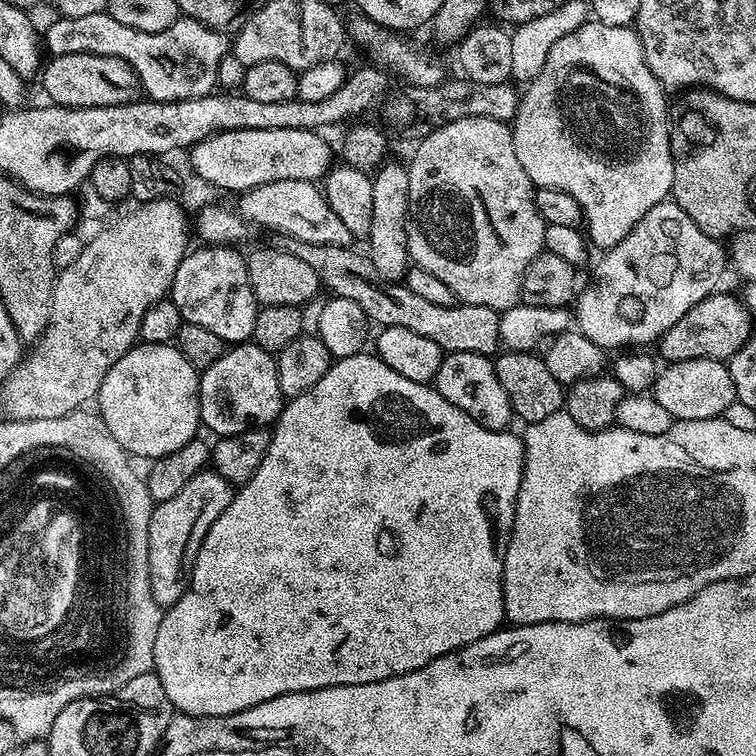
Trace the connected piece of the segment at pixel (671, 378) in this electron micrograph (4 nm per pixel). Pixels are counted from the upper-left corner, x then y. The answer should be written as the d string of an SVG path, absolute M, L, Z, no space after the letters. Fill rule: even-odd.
M694 358L677 360L664 367L659 369L654 395L665 410L670 410L673 421L714 420L723 417L726 406L737 400L734 378L730 378L730 370L725 361Z

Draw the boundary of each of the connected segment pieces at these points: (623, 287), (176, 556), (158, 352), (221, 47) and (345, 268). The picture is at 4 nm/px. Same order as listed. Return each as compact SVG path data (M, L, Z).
M671 199L664 200L658 206L646 210L646 214L618 242L613 248L607 249L604 256L596 264L596 273L593 274L593 284L588 289L579 293L574 304L574 320L578 325L578 331L590 342L594 342L600 348L611 350L628 350L633 346L648 346L651 342L659 341L661 336L686 314L702 298L712 295L717 291L720 275L726 268L726 248L719 239L702 234L698 226Z
M214 470L194 474L174 498L156 504L150 514L149 580L154 602L165 610L173 608L192 581L192 567L198 558L198 550L212 524L219 521L222 510L228 509L234 495L234 486Z
M175 343L133 346L125 356L118 358L106 374L98 397L98 415L106 422L106 430L114 434L118 446L125 448L133 457L145 456L148 462L174 450L182 450L186 442L197 439L200 423L200 372L182 358Z
M105 10L82 17L61 15L48 29L43 29L42 44L47 51L49 48L52 56L102 54L120 58L132 68L147 99L174 102L207 96L217 87L218 62L230 48L224 36L223 31L187 18L175 20L161 32L139 32L130 26L122 26L118 18Z
M293 239L288 244L288 252L294 254L294 258L302 258L306 266L311 266L318 274L321 285L325 289L329 288L333 297L353 299L373 325L376 323L376 326L386 328L402 326L402 330L414 330L414 334L422 334L422 338L438 342L445 353L461 352L491 357L501 347L501 313L497 309L463 302L453 302L446 306L438 306L438 302L426 302L426 298L414 294L407 283L383 280L367 255L363 251L355 252L354 249L352 246L311 244Z

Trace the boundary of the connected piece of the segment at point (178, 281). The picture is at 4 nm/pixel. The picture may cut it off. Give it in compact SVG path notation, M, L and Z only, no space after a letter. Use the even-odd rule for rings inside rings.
M200 246L197 252L195 250L189 251L178 266L170 289L172 305L179 310L180 319L183 323L202 326L204 329L218 334L218 338L222 338L225 345L228 346L251 341L258 311L258 305L248 278L248 266L245 257L239 256L235 252L236 250L232 246Z

